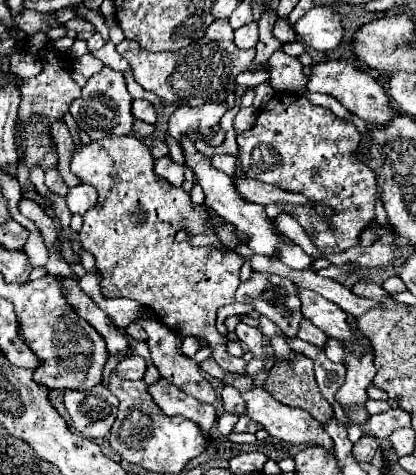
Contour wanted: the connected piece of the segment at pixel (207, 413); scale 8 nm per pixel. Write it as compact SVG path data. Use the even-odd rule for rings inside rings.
M160 378L158 382L148 386L148 392L156 406L168 414L168 416L184 416L188 420L194 420L206 434L210 434L214 422L216 422L216 410L210 404L202 404L196 398L184 394L178 386L168 382L166 378Z

